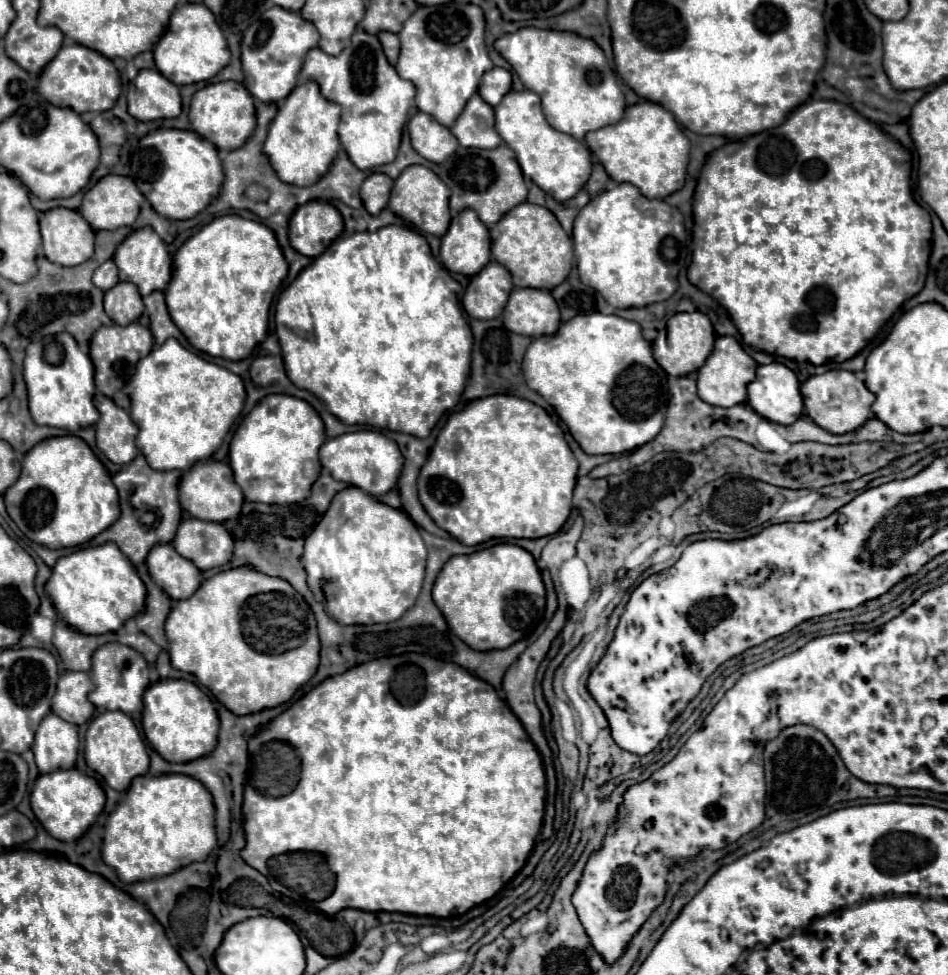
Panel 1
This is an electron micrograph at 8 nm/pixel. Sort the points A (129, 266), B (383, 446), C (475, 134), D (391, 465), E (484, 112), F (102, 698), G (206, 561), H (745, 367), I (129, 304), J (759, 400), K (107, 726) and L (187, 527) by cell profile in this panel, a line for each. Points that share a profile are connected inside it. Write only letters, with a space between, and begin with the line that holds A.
A
B D
C E
F
G L
H
I
J
K

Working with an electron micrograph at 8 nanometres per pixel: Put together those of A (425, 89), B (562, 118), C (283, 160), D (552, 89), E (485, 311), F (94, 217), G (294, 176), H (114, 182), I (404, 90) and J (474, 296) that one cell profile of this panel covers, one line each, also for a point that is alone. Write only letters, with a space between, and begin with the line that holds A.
A
B D
C G
E J
F H
I

